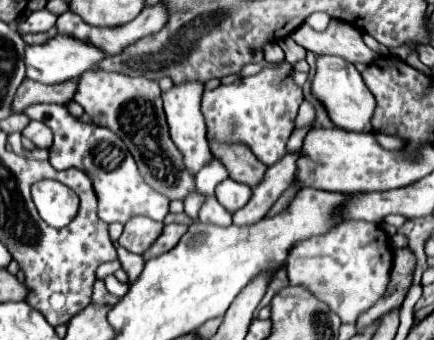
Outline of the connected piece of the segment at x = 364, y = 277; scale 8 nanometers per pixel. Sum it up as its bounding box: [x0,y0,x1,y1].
[287,220,393,324]

